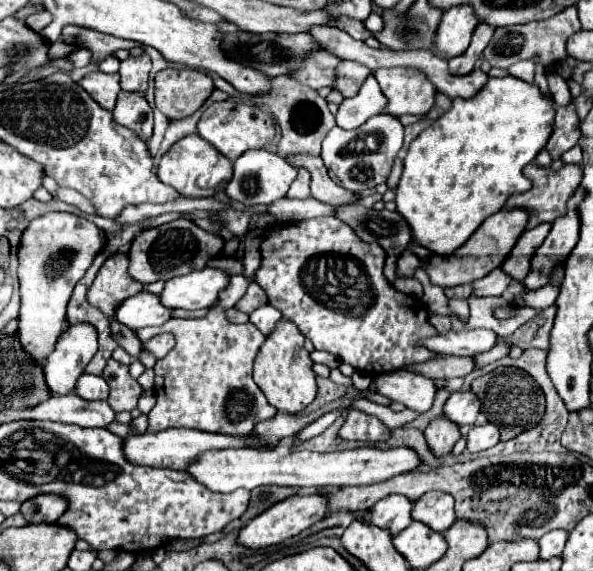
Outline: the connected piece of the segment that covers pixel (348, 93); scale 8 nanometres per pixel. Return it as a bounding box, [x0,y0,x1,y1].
[334,61,372,97]

